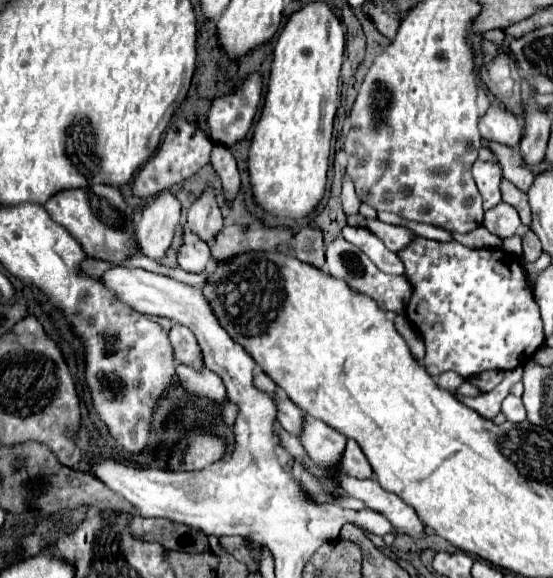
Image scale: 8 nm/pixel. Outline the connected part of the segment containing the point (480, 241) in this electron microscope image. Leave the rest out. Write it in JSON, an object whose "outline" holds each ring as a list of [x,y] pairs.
{"outline":[[[478,226],[478,230],[472,230],[466,234],[452,234],[452,238],[468,248],[500,248],[502,246],[502,240],[490,234],[484,226]]]}

